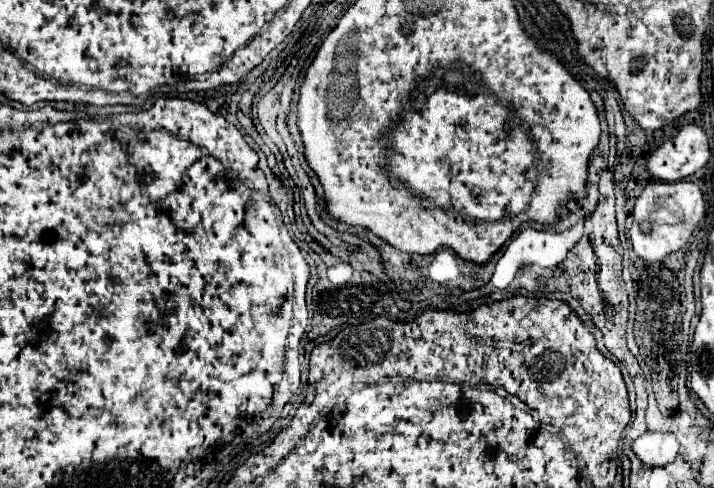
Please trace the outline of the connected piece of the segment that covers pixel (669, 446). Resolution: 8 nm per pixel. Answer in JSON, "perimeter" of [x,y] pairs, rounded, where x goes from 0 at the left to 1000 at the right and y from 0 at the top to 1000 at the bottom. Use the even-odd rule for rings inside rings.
{"perimeter":[[[903,885],[887,906],[887,926],[909,959],[929,959],[929,951],[940,951],[951,934],[951,906],[943,889]]]}

